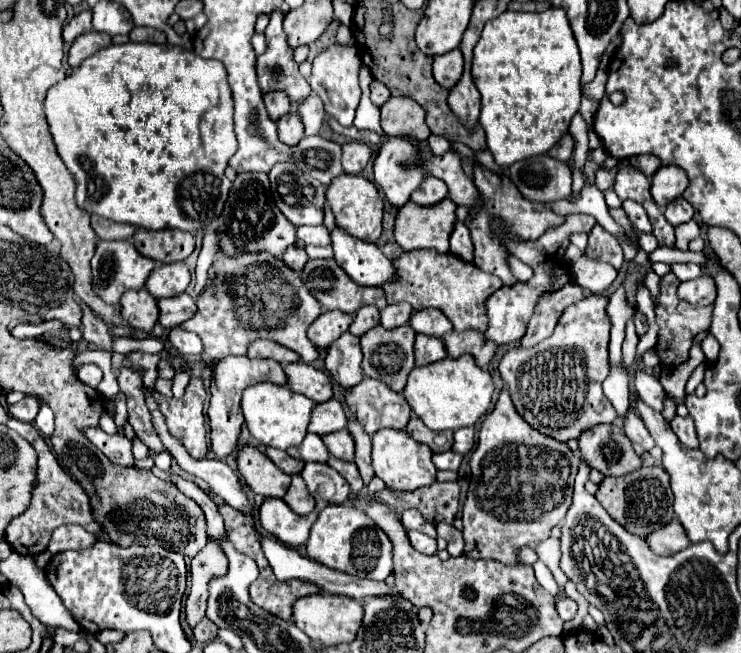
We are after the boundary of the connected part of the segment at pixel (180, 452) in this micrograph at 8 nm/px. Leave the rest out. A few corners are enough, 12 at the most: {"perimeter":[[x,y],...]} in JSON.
{"perimeter":[[148,388],[162,444],[180,468],[206,480],[222,502],[250,514],[244,486],[224,460],[194,460],[180,442],[172,440],[164,416]]}

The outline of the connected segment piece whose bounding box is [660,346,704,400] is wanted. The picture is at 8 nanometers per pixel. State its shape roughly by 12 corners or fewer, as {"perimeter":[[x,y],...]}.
{"perimeter":[[700,346],[674,370],[664,370],[660,382],[674,400],[686,398],[686,380],[704,362]]}

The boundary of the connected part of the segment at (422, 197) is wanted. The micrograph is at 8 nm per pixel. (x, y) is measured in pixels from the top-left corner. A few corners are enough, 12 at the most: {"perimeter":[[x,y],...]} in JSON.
{"perimeter":[[426,176],[412,202],[432,206],[448,196],[442,180]]}

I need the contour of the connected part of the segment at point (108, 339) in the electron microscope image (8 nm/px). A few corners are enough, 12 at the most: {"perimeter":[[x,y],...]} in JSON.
{"perimeter":[[80,302],[82,334],[88,342],[112,350],[108,324]]}

